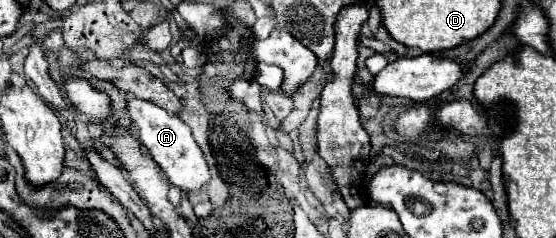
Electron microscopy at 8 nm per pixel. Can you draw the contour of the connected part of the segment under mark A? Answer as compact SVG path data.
M131 98L127 102L127 112L129 112L131 122L135 124L135 128L139 132L139 138L141 138L143 146L149 150L149 156L155 160L155 164L161 168L161 172L165 174L165 178L173 186L191 194L191 192L201 190L209 182L211 172L209 172L207 160L203 158L201 148L193 140L189 126L185 122L181 122L179 116L169 114L167 110L159 108L153 102L137 100L137 98Z

